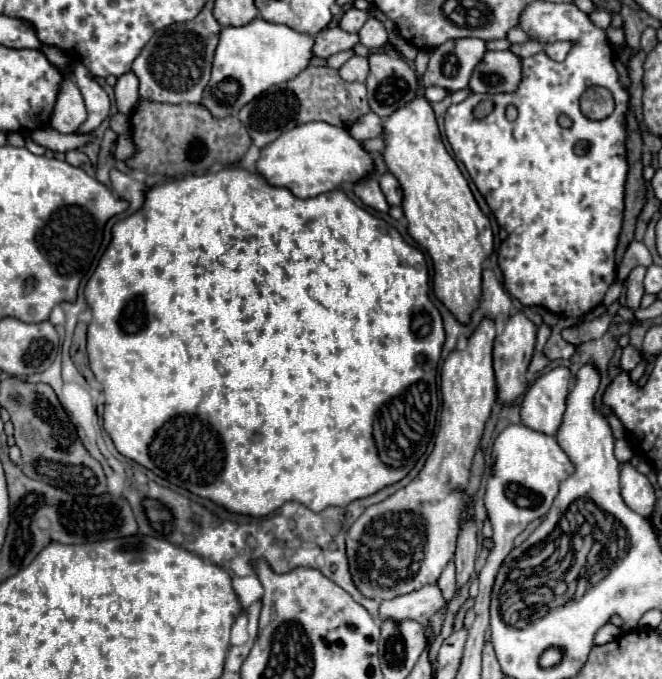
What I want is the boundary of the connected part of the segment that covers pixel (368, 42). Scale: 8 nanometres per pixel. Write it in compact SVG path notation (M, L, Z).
M370 17L366 21L366 25L358 31L358 37L360 37L360 43L366 45L366 47L382 47L388 41L384 23L378 21L378 19L374 19L374 17Z

